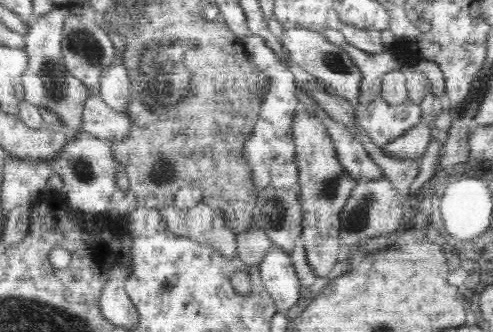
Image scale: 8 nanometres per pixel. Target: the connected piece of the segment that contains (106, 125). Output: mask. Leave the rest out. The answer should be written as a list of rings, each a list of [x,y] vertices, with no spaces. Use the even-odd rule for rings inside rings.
[[[89,93],[82,115],[81,130],[108,142],[128,138],[131,127],[125,112],[110,108],[98,95]]]

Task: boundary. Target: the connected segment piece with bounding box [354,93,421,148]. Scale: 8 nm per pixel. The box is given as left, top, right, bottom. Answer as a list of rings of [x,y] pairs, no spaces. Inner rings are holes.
[[[381,93],[372,100],[372,104],[357,104],[354,108],[358,126],[382,148],[416,126],[421,116],[421,105],[412,102],[409,97],[406,102],[392,106],[381,98]]]

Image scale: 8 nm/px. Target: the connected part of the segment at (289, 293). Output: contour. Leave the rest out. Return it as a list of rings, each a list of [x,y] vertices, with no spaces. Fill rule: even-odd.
[[[273,244],[258,267],[276,310],[287,312],[297,303],[301,287],[290,253]]]

